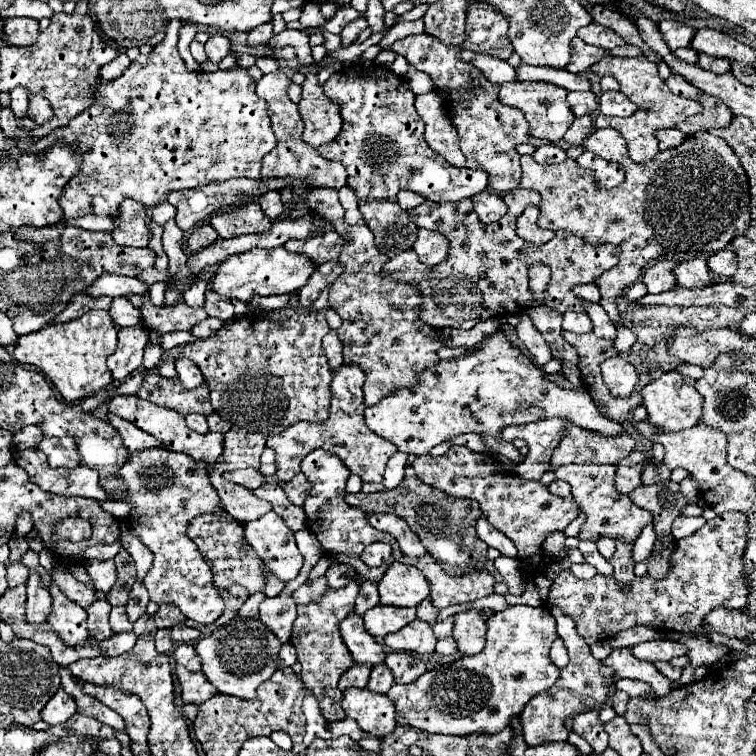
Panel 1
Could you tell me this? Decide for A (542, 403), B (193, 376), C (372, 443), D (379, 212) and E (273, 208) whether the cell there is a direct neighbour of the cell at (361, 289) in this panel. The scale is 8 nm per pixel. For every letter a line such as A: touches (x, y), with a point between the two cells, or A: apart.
A: touches (405, 387)
B: apart
C: touches (363, 382)
D: touches (374, 242)
E: apart

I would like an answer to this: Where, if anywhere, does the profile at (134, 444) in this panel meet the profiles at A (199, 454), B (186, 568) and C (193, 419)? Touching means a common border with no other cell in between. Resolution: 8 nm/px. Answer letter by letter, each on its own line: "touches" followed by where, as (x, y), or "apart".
A: touches (137, 426)
B: touches (145, 448)
C: apart

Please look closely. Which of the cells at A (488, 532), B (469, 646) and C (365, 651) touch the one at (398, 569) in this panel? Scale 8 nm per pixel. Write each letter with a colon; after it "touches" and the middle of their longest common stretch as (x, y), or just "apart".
A: apart
B: apart
C: apart

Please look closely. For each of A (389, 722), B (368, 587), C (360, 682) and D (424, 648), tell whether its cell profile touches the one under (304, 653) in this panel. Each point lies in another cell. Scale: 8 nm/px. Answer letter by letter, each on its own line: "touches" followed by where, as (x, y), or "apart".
A: touches (341, 705)
B: touches (356, 597)
C: touches (340, 677)
D: apart

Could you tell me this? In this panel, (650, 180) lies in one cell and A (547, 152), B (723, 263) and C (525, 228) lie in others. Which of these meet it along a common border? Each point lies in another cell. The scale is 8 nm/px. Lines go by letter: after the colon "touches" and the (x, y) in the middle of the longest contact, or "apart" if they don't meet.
A: touches (547, 164)
B: touches (718, 251)
C: touches (541, 226)

